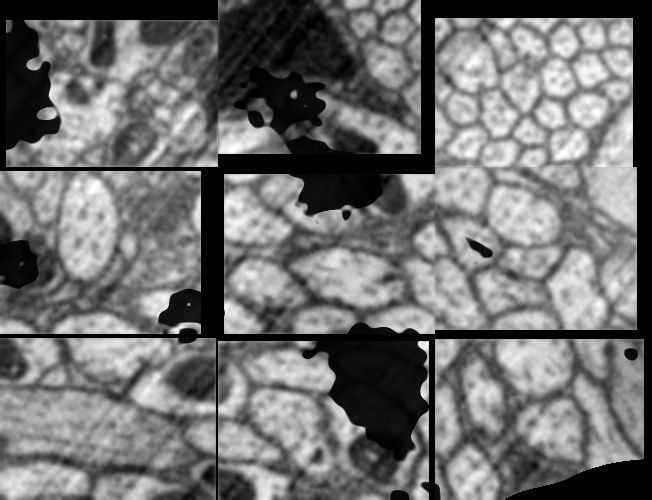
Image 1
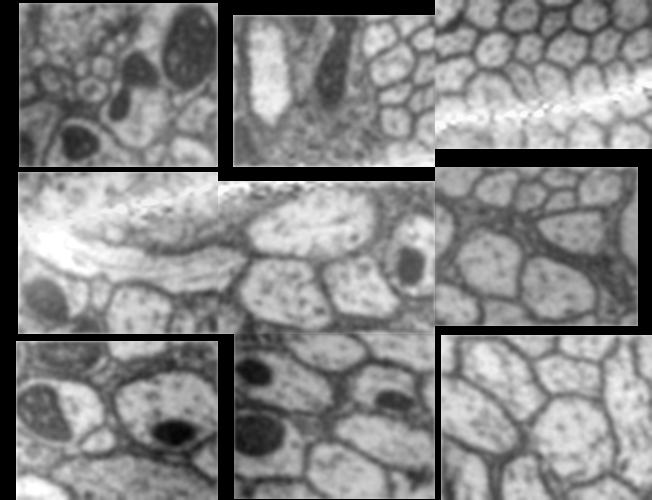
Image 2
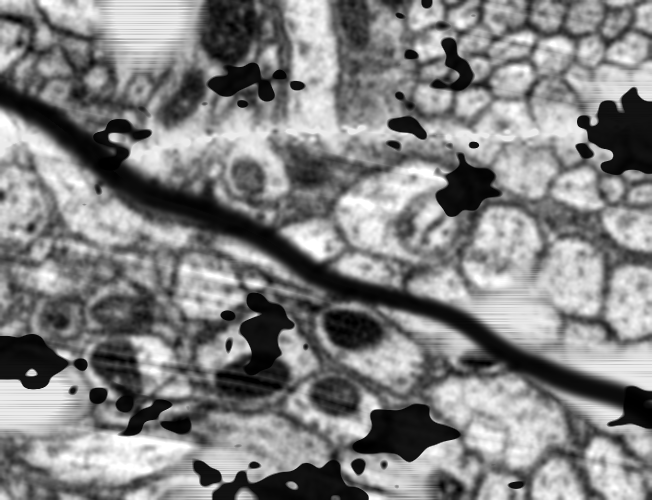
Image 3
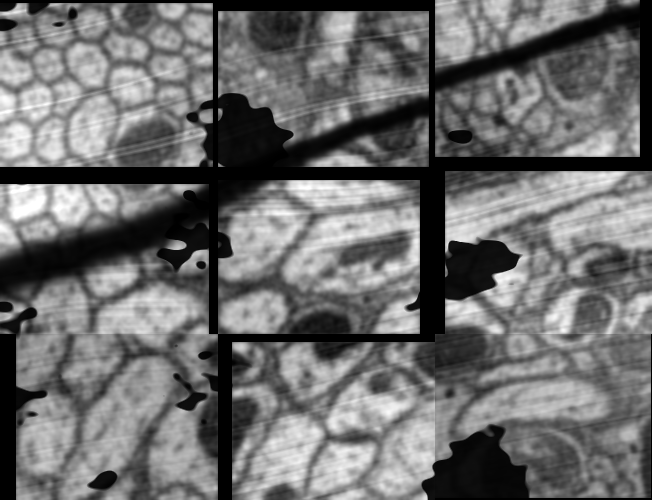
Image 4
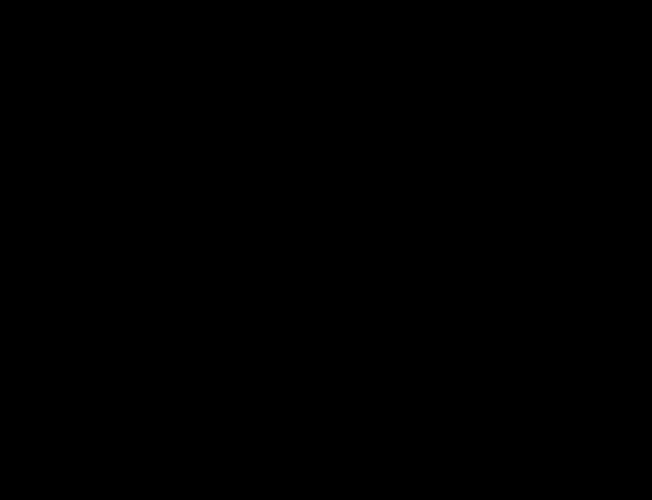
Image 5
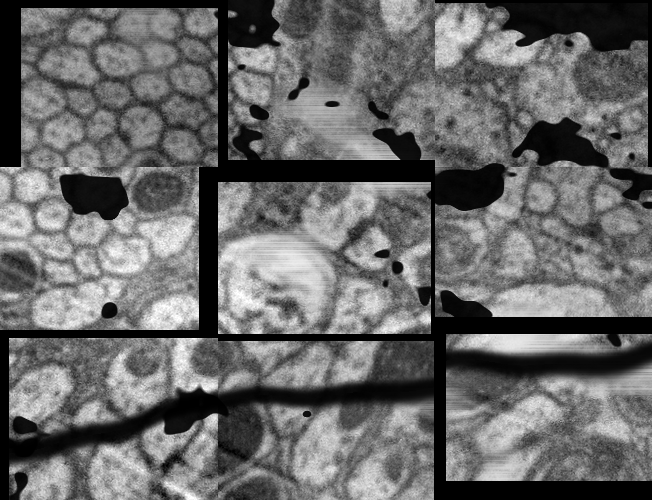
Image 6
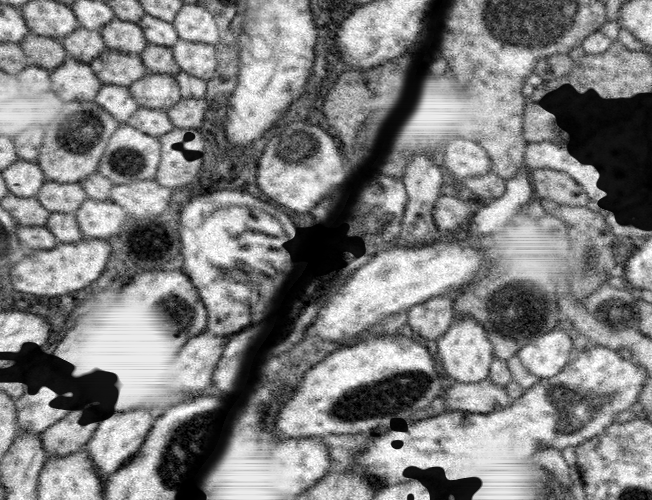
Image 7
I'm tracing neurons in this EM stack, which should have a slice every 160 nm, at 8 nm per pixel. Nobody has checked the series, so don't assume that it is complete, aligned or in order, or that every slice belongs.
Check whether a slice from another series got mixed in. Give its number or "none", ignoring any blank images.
none

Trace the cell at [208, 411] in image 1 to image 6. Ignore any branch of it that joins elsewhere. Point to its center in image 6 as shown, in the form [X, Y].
[375, 481]

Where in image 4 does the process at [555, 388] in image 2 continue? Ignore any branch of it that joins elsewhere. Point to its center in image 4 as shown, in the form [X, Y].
[29, 357]

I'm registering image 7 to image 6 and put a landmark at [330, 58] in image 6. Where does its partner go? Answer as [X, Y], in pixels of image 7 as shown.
[269, 24]

